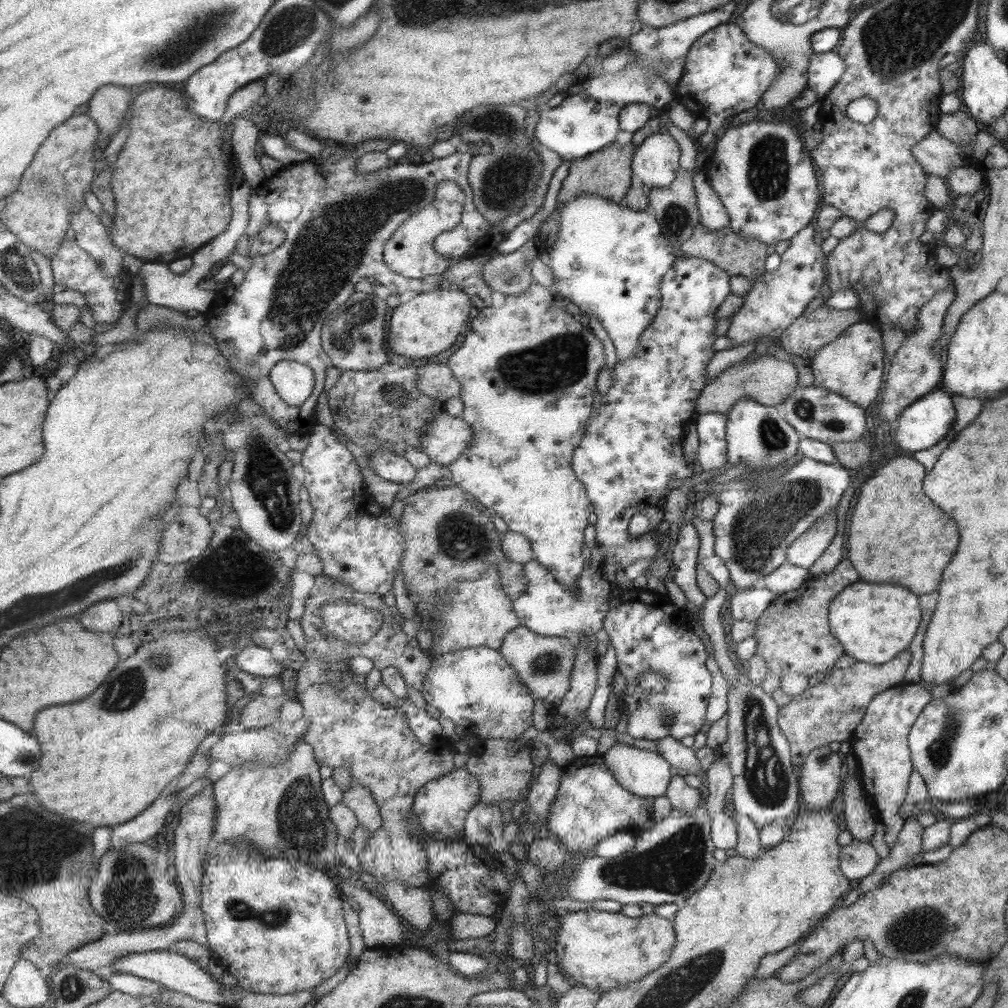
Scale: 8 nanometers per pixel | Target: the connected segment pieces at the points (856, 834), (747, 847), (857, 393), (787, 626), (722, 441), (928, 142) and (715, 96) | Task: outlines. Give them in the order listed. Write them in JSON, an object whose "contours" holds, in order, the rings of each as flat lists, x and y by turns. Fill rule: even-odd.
{"contours":[[[847,770,847,778,843,782,842,790,844,824,851,838,867,842,873,834,873,822,871,822,867,806,861,800,857,785,859,785,858,780,855,780,853,773]],[[728,805,725,811,737,825,737,840,734,846,736,854,745,858,753,857,755,859,763,850,759,840,759,828,747,816,739,815,738,812,732,810,731,805]],[[863,320,848,326,832,342,819,347,809,366,813,374,813,386,823,388,845,398,865,410,877,398,883,376,882,334,876,325]],[[843,558,823,576,808,575,799,588,776,595,773,602,753,620,755,654,765,661,766,673,777,673,782,678,789,671,799,672,809,679,816,672,834,668,835,661,843,654,842,643,831,634,828,624,829,603,835,594,857,582,859,576]],[[707,413,696,418,696,432,698,434,698,449,696,458,702,470,719,470,713,472,710,480,715,481,723,472,726,462,726,415]],[[931,131,913,146,914,158,922,164,927,175,945,179,949,171,968,164,958,144,943,138,939,131]],[[735,23,719,24,701,34,686,52,682,78,679,78,672,95,695,118,708,120,705,132,698,136,693,145,698,156,713,141,714,132,727,116,735,116,756,107,767,87,779,75,779,62,767,50,755,46]]]}

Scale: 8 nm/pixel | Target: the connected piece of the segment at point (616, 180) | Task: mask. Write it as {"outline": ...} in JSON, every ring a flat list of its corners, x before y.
{"outline":[[613,141,601,150,570,161,569,170,556,197,556,211,560,210,560,206,564,202,574,200,579,195,597,195,598,198,619,203,620,206,625,207,627,189,631,187,632,170,630,163,634,151,635,146,631,142,621,145,617,141]]}

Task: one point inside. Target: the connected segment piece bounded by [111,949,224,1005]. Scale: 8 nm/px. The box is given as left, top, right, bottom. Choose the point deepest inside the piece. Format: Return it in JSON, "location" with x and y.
{"location":[176,972]}

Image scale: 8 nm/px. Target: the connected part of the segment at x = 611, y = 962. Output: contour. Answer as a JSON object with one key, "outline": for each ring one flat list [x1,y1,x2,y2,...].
{"outline":[[589,908,585,910,585,915,561,917,556,944,550,956,562,972,603,994,609,989,635,982,662,966,674,946,672,919,655,913,629,918,620,911,613,913]]}

